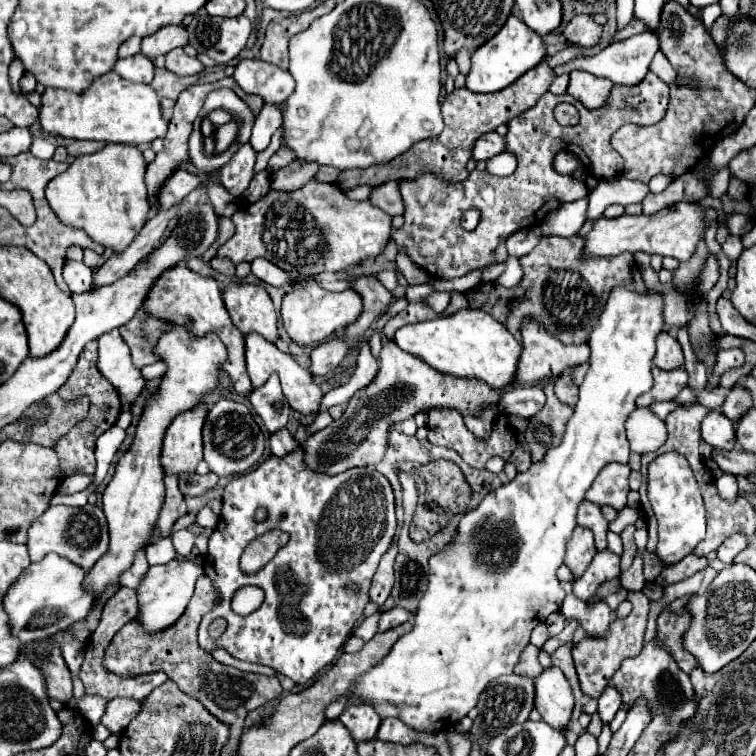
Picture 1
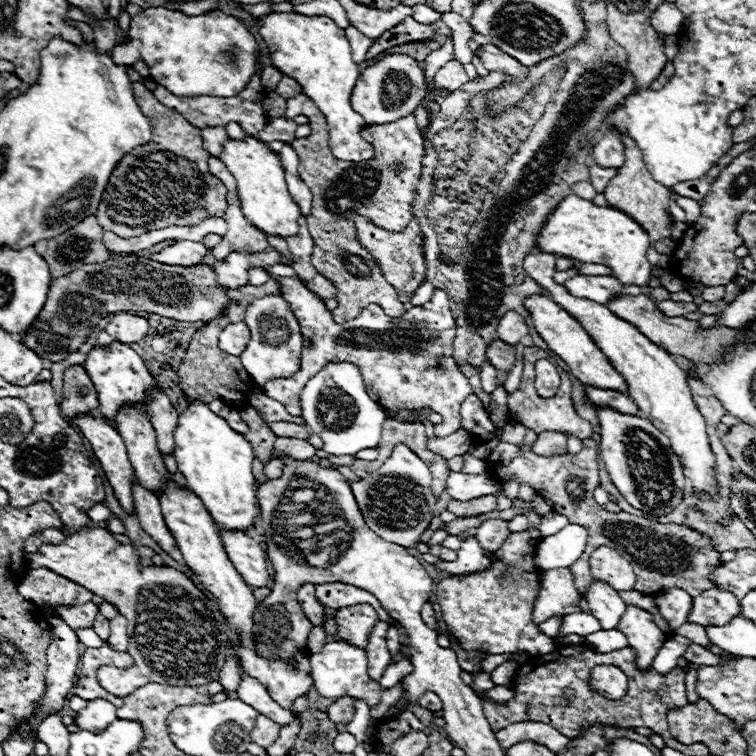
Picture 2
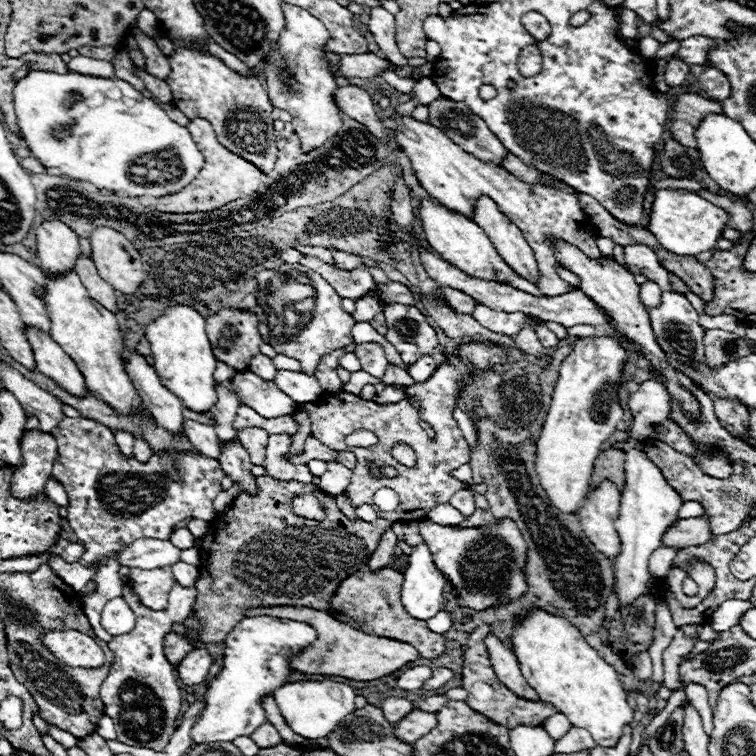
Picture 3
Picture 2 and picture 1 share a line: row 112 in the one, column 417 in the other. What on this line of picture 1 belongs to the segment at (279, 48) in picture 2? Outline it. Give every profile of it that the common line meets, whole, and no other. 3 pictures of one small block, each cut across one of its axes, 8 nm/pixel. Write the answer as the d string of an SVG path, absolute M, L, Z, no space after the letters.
M460 310L454 316L440 316L434 320L408 324L400 328L394 336L394 342L412 356L424 360L430 368L436 368L442 374L458 378L476 378L486 382L494 390L508 388L516 378L518 358L522 352L520 342L510 336L508 328L492 318L484 310Z

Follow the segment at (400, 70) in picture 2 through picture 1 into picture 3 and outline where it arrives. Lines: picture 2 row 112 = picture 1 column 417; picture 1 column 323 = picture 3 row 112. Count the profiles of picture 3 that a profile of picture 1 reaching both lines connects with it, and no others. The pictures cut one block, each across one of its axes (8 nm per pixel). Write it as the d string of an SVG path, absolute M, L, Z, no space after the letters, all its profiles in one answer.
M438 98L434 100L430 106L430 118L428 122L432 122L434 126L440 126L440 130L444 130L444 134L448 134L448 138L452 138L452 142L456 142L460 148L464 148L468 154L484 160L484 162L492 162L496 166L502 166L504 156L508 154L508 150L504 148L504 144L488 130L486 122L482 118L478 118L476 114L472 114L472 110L468 110L464 104L460 102L450 102L448 98Z

